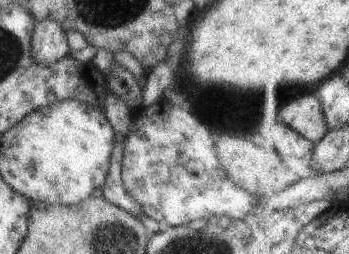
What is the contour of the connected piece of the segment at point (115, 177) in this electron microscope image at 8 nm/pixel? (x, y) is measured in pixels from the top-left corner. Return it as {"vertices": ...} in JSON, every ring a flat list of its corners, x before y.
{"vertices":[[114,131,114,139,110,157,108,160,108,171,104,178,103,184,100,186,102,197,113,203,116,207,126,210,134,217,137,214,143,215,140,212,140,207,133,199,125,192,120,179,120,158,122,155,122,138]]}

